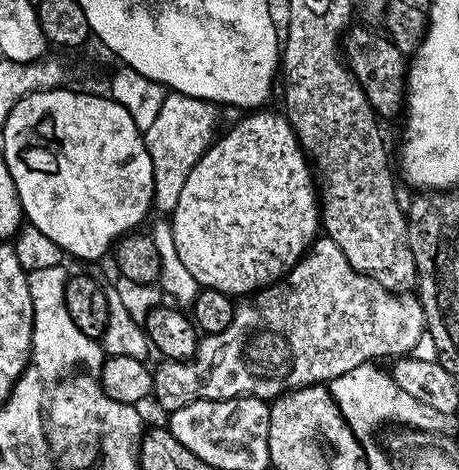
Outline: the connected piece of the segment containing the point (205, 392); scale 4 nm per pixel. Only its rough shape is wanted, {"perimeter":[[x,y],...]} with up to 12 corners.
{"perimeter":[[318,237],[152,399],[273,401],[426,330],[417,298]]}

